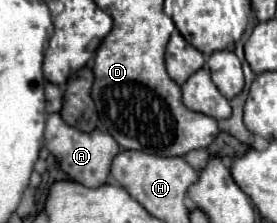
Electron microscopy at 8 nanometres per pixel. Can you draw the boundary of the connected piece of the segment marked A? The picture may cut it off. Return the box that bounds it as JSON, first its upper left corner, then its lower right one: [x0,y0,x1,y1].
[45,113,119,187]

